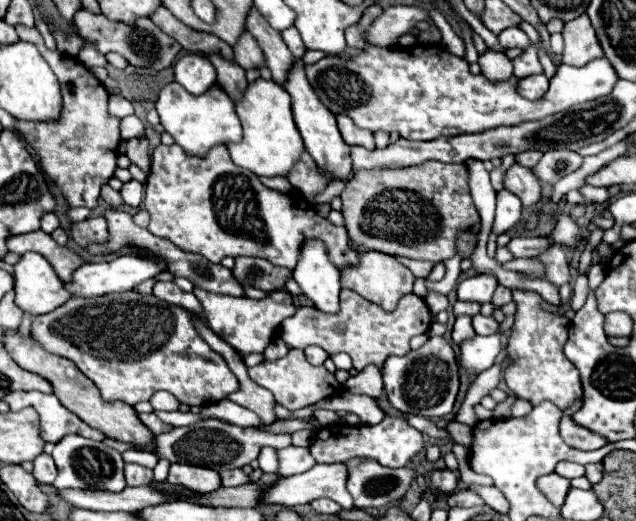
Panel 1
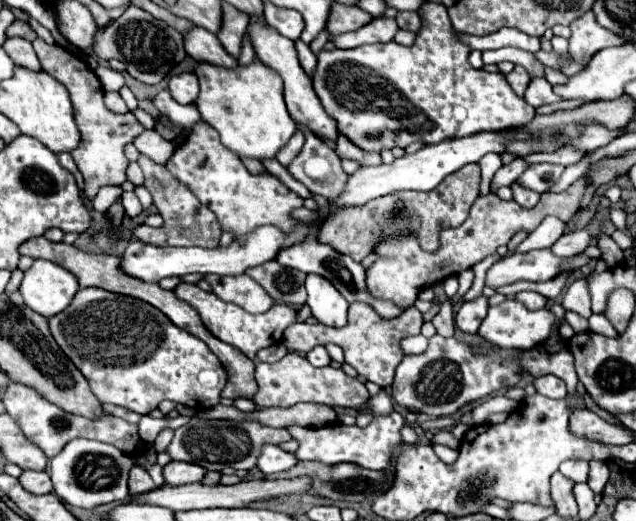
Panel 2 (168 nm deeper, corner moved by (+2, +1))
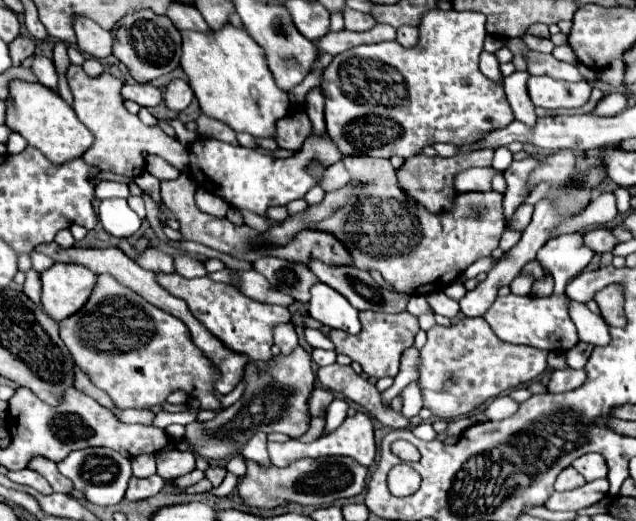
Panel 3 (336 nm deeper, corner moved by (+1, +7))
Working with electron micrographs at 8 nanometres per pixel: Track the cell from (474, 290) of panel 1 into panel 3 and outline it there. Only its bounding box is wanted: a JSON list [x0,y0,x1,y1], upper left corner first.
[537,233,595,293]

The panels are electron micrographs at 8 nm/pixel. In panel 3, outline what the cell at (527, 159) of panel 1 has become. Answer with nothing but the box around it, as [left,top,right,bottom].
[455,167,501,193]

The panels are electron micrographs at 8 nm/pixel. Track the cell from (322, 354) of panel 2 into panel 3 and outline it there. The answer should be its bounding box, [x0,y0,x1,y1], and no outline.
[311,349,335,367]

